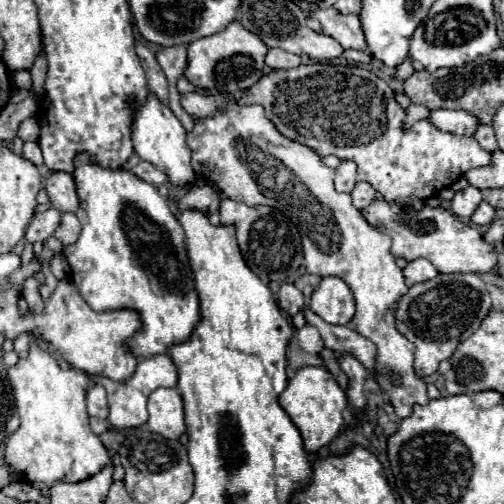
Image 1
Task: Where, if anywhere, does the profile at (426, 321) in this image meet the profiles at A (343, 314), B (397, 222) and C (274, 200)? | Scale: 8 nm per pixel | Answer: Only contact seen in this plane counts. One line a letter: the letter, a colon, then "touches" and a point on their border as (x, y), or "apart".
A: apart
B: touches (459, 272)
C: touches (405, 337)

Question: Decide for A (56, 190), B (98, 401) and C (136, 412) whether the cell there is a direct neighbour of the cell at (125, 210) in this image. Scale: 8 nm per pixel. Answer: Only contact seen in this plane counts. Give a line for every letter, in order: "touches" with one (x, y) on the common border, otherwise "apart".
A: touches (76, 191)
B: apart
C: touches (152, 354)

